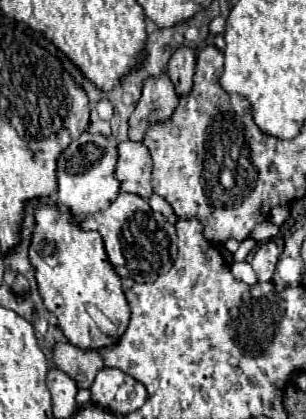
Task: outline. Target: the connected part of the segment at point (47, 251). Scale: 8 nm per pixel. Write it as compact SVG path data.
M40 207L36 211L34 239L30 243L30 261L36 269L42 301L46 309L56 315L58 327L72 345L82 351L100 351L104 347L112 347L114 343L98 331L96 323L86 311L88 305L98 307L118 327L120 335L124 335L128 329L130 309L120 287L120 277L116 277L116 271L104 253L102 237L96 231L82 231L78 225L72 225L68 211Z

